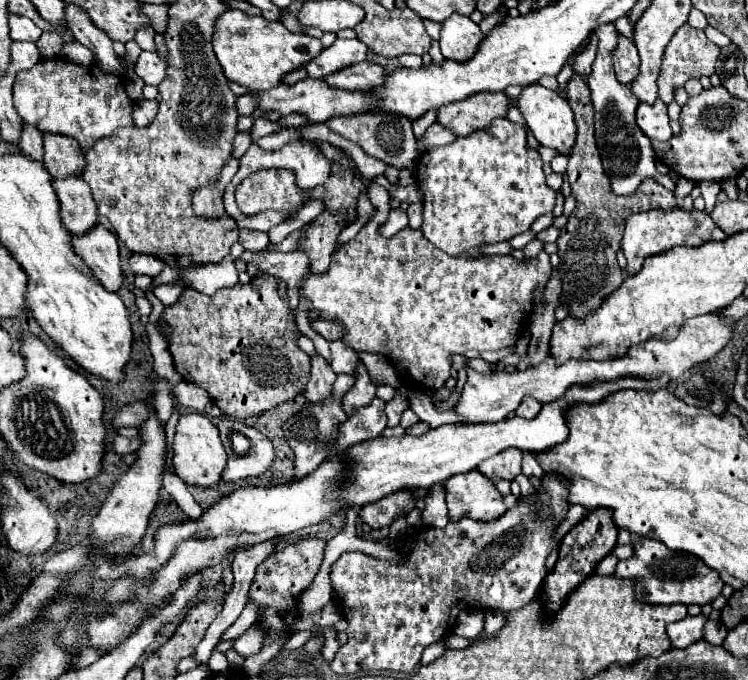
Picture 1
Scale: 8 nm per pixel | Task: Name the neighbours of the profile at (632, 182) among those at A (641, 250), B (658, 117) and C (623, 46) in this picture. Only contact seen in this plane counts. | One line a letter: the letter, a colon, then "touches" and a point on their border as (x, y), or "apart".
A: apart
B: touches (637, 123)
C: touches (612, 63)

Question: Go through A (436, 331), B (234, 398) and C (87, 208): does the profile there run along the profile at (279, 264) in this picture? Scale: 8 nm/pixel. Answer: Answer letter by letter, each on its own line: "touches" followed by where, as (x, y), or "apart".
A: touches (300, 284)
B: touches (290, 310)
C: apart

